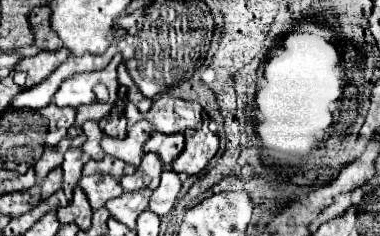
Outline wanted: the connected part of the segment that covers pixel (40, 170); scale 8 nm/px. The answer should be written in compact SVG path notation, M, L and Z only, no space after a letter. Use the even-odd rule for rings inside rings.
M80 134L80 136L72 138L72 140L70 140L70 138L64 138L64 140L58 142L58 146L54 146L54 148L46 148L44 154L42 154L42 158L34 164L34 172L36 172L36 176L38 176L38 178L44 178L50 170L58 168L58 166L62 164L62 160L64 160L66 150L68 150L68 148L80 148L82 142L84 142L84 134Z

